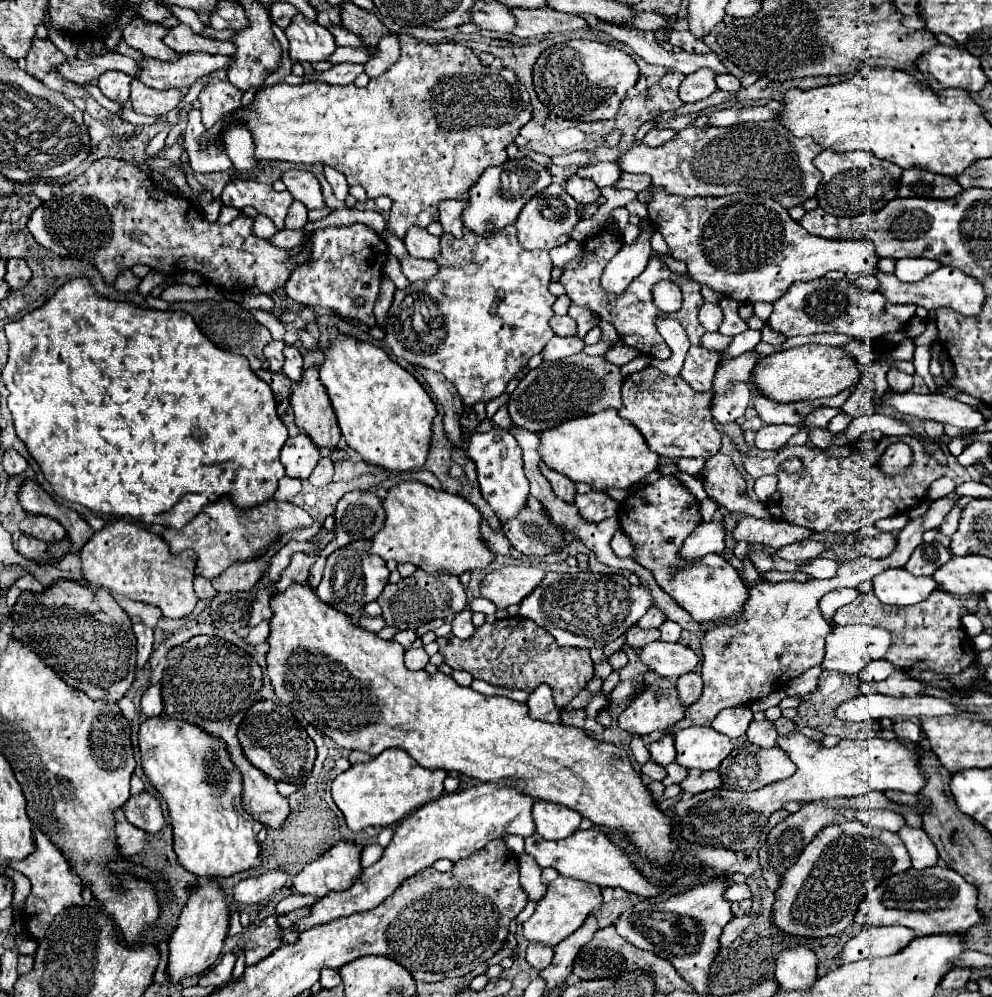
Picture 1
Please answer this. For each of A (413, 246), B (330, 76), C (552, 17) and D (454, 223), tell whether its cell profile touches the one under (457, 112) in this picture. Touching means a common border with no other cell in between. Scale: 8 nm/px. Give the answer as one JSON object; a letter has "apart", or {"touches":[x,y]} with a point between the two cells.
{"A":{"touches":[412,226]},"B":{"touches":[329,83]},"C":"apart","D":{"touches":[446,199]}}

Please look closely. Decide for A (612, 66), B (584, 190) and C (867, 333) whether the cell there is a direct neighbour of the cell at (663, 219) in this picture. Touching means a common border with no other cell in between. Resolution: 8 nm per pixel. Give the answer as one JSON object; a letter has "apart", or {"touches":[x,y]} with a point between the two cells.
{"A":"apart","B":"apart","C":{"touches":[797,281]}}

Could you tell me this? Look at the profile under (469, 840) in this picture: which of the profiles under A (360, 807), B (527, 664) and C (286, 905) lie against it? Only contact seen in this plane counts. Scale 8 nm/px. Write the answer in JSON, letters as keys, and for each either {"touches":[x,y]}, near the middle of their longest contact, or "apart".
{"A":{"touches":[417,809]},"B":"apart","C":{"touches":[314,902]}}

